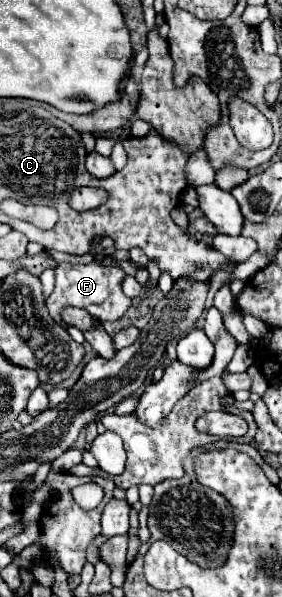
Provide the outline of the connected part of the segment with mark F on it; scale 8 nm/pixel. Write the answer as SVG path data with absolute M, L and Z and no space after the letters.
M59 263L59 267L55 269L55 289L49 295L49 299L45 301L49 315L61 323L61 309L63 307L81 307L85 311L89 311L89 315L97 321L119 321L121 317L125 317L125 313L129 311L129 307L133 305L131 299L123 293L121 283L127 277L127 273L117 267L117 265L97 265L97 263L89 263L89 265L71 265L71 263Z

